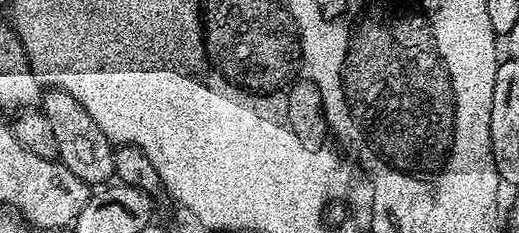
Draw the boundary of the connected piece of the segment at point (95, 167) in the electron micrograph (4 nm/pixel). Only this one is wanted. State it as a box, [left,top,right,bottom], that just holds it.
[40,89,115,188]

